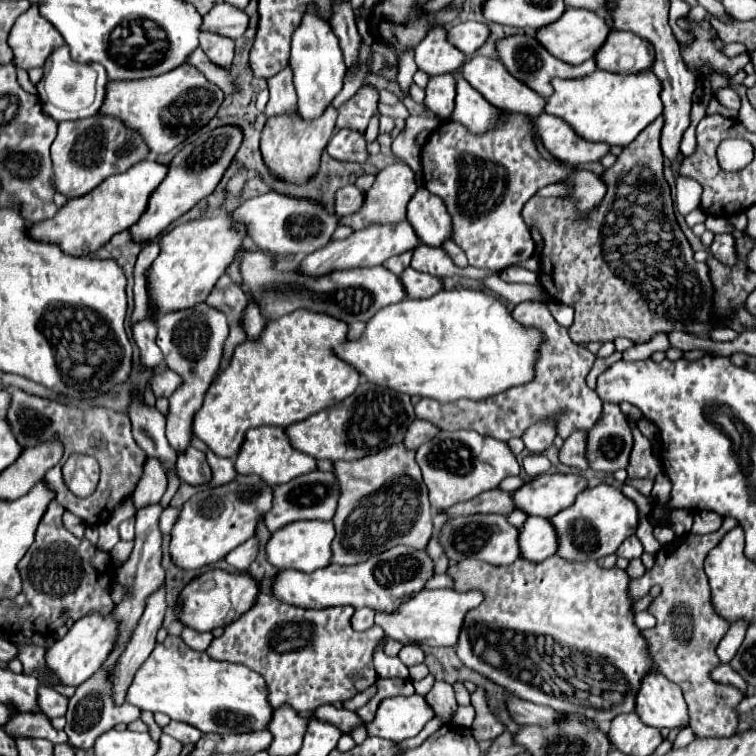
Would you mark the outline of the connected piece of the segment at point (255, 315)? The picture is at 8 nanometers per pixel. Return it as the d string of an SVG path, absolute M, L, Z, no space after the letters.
M250 304L250 306L244 310L242 324L244 324L246 334L248 334L250 338L258 336L258 334L262 332L262 328L266 326L266 322L268 322L268 320L264 320L264 318L262 318L262 314L260 314L260 310L258 310L258 306L256 306L256 304Z

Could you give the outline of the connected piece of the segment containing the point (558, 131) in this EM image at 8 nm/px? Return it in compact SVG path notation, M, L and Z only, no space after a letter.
M546 112L534 118L534 128L536 136L540 138L542 146L552 154L552 158L570 166L598 162L610 150L608 144L582 140L564 120Z

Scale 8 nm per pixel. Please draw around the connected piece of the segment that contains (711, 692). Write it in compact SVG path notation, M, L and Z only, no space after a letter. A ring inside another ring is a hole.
M724 518L720 530L716 532L704 536L688 532L676 538L670 546L662 548L656 554L654 566L646 570L640 580L630 578L628 584L628 596L632 600L640 600L650 592L652 586L660 586L658 598L654 598L652 604L648 606L648 612L656 618L656 626L652 630L644 630L642 634L648 640L650 656L658 664L660 672L682 688L690 710L690 728L696 738L730 738L736 734L738 728L736 706L740 704L742 694L732 686L716 684L710 678L710 672L720 664L716 656L716 646L722 640L722 636L728 632L728 622L714 612L710 602L712 596L710 596L708 576L702 570L708 552L736 524L738 522L734 518ZM688 616L692 622L690 626L688 626Z

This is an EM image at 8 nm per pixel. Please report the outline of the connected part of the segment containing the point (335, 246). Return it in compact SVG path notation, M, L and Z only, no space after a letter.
M402 220L398 224L370 224L362 230L356 230L350 238L346 240L336 240L326 244L324 248L308 254L302 262L300 262L300 270L304 274L310 276L322 276L328 274L332 270L340 270L340 268L356 268L356 266L378 266L382 264L386 258L390 256L398 256L404 254L408 250L414 250L420 244L414 228L410 226L408 220Z

